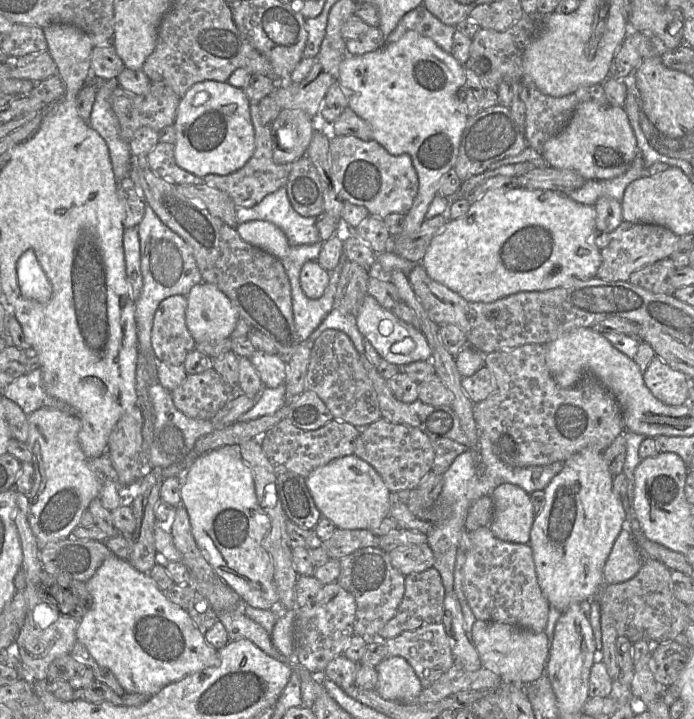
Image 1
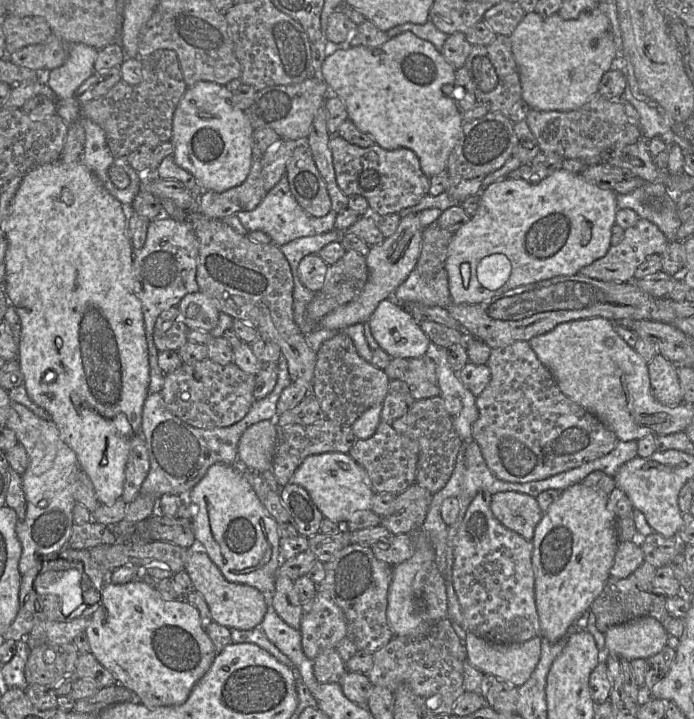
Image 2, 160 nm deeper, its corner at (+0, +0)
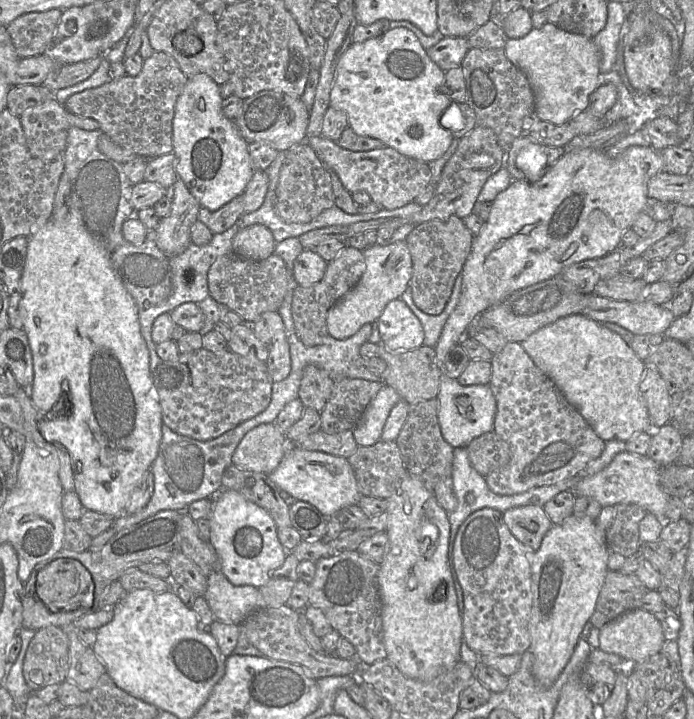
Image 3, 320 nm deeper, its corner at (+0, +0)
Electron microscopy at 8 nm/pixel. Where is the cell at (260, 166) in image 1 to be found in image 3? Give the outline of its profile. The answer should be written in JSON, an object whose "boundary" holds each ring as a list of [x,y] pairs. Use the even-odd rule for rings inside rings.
{"boundary":[[[241,194],[216,211],[200,207],[198,219],[213,234],[219,234],[232,227],[244,213],[244,195]]]}

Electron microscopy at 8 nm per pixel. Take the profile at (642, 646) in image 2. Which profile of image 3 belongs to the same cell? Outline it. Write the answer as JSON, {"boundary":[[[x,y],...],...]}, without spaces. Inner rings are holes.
{"boundary":[[[626,612],[600,629],[599,649],[638,663],[659,652],[665,638],[660,622],[651,612]]]}

